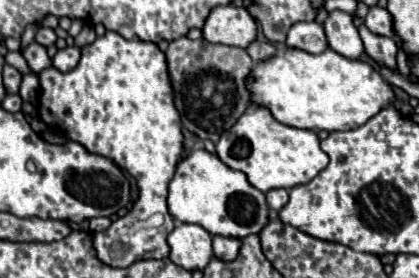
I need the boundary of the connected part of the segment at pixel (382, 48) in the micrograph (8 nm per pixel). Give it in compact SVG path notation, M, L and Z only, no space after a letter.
M360 25L358 27L360 31L360 37L364 41L364 47L366 47L366 55L376 61L380 67L386 67L386 69L392 69L396 71L396 55L398 55L398 47L396 47L396 41L390 39L390 37L380 37L380 35L374 35L368 31L366 25Z

